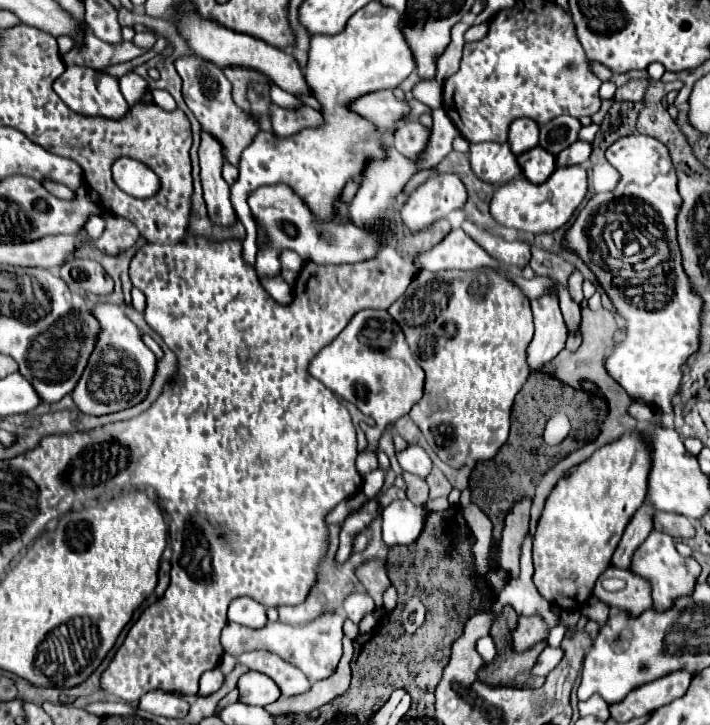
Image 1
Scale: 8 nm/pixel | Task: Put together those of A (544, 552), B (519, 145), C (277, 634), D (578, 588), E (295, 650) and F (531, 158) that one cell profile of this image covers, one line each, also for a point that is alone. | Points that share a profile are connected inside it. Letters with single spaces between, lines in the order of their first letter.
A D
B
C E
F

